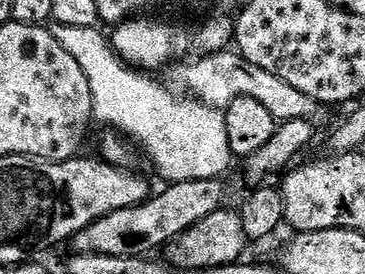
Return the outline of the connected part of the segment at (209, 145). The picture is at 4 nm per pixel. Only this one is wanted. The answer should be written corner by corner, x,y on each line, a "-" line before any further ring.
57,24
53,27
60,44
76,56
76,64
88,76
94,97
94,122
103,122
135,138
167,183
222,178
232,161
225,113
190,96
179,96
141,69
128,68
115,54
111,39
100,31
98,26
72,28
69,24

